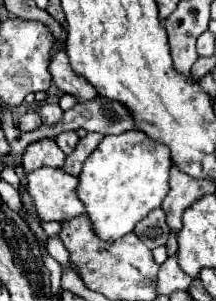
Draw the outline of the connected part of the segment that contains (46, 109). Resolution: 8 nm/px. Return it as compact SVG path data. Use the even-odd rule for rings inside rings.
M43 103L39 109L37 109L37 113L41 115L41 119L43 119L43 123L45 125L55 125L55 123L59 123L61 119L63 119L63 109L57 105L57 103Z

